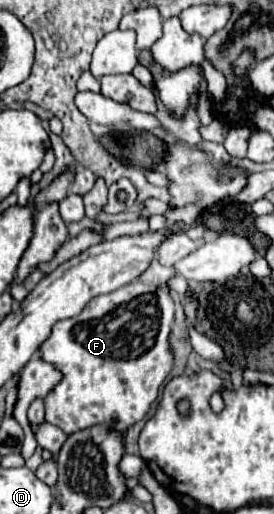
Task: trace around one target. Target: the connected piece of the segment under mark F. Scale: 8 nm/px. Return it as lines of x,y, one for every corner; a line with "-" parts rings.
140,280
96,296
82,314
56,322
40,350
42,358
64,374
64,380
44,398
46,420
66,434
94,424
110,424
112,418
118,418
116,430
124,432
142,420
172,370
168,350
172,322
170,292

